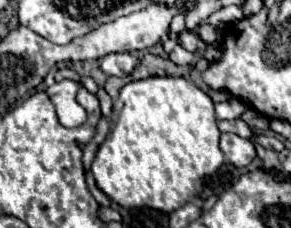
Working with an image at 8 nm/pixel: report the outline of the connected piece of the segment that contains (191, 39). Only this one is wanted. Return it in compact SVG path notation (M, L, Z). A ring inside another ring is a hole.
M184 30L184 32L180 32L180 36L178 36L178 42L186 48L186 50L190 50L190 52L196 52L196 44L198 44L198 36L196 34L192 34L192 32L188 32L188 30Z

